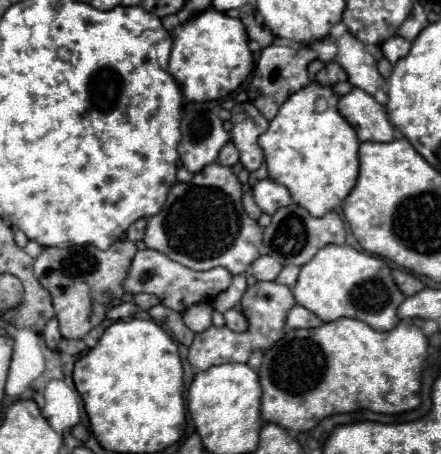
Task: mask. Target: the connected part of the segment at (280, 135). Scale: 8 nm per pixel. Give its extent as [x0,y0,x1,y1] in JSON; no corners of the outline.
[258,82,360,218]

